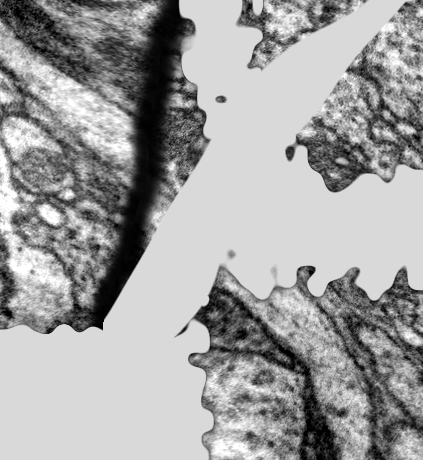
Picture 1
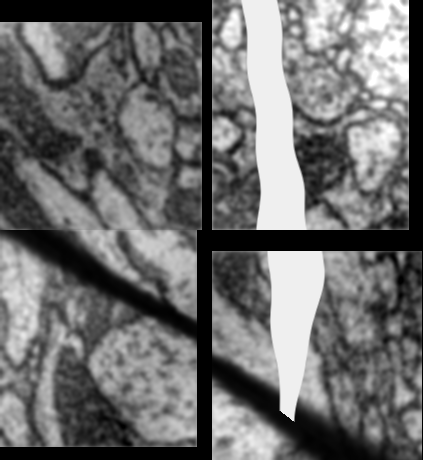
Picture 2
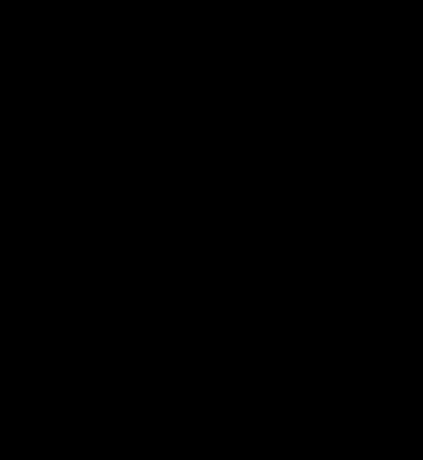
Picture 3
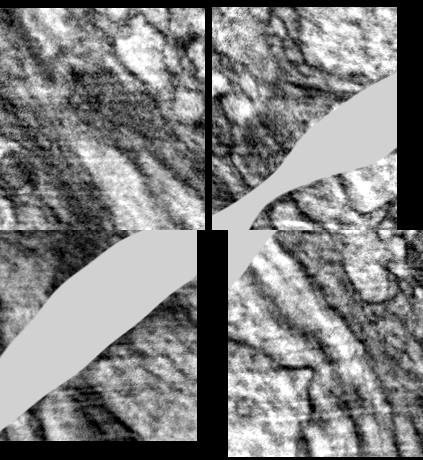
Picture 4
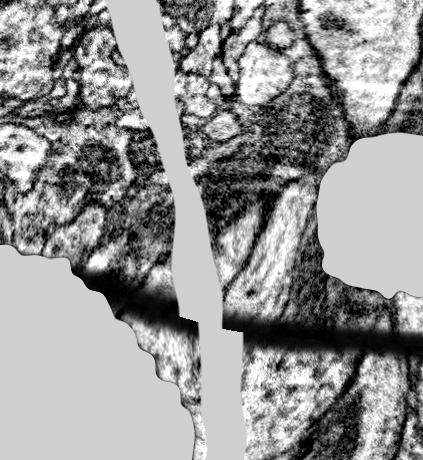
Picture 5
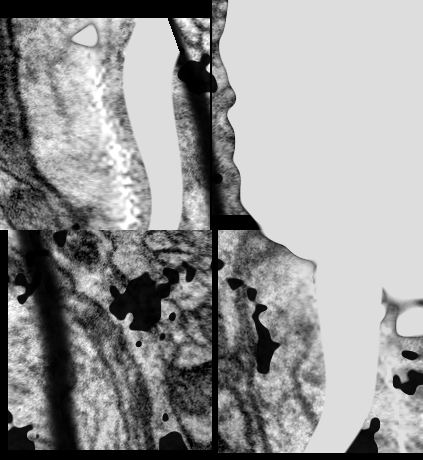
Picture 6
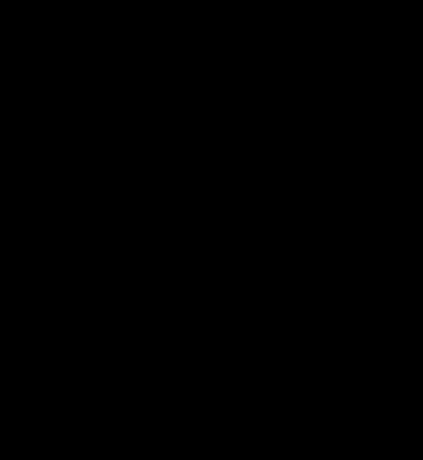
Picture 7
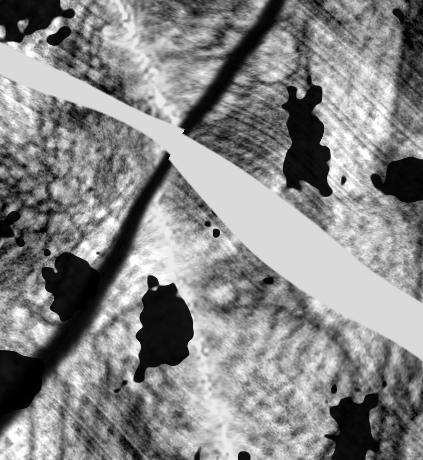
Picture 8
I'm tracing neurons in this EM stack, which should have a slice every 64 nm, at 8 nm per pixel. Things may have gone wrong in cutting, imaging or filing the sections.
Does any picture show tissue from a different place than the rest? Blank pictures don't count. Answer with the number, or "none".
none

